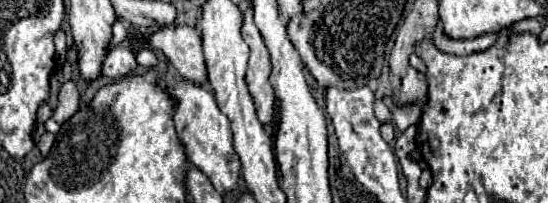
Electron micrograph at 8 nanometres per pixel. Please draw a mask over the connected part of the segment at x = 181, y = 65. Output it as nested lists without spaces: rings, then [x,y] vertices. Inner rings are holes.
[[[165,25],[159,27],[147,39],[151,49],[161,51],[167,61],[193,83],[203,83],[207,79],[207,69],[201,51],[201,35],[187,25]]]

